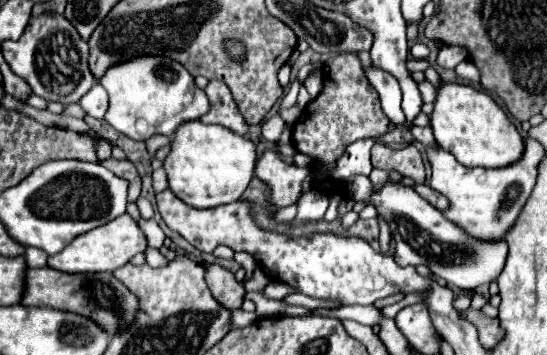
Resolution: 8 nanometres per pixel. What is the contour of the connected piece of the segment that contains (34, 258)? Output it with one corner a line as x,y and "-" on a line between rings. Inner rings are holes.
26,248
26,262
30,268
38,268
38,266
46,266
48,264
48,254
40,252
38,248

